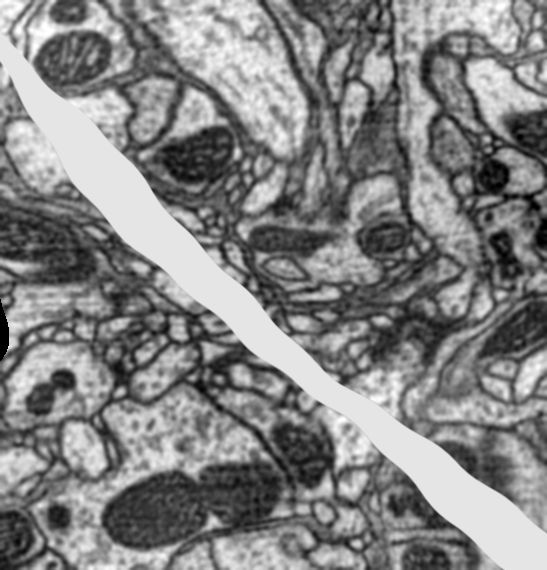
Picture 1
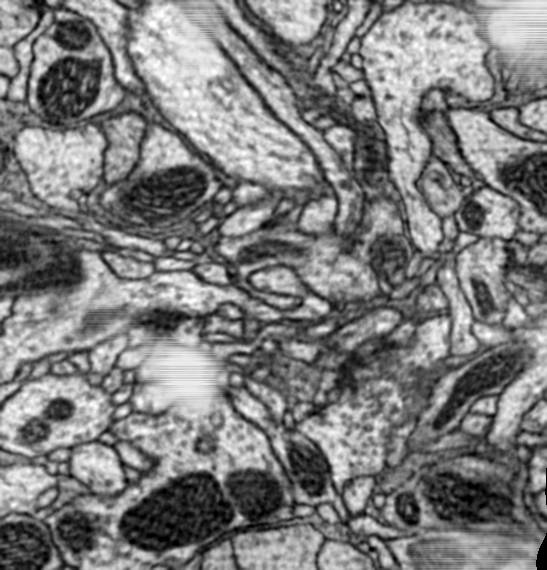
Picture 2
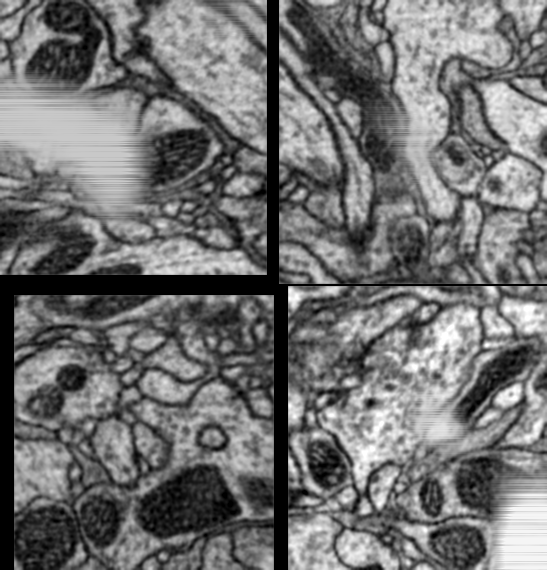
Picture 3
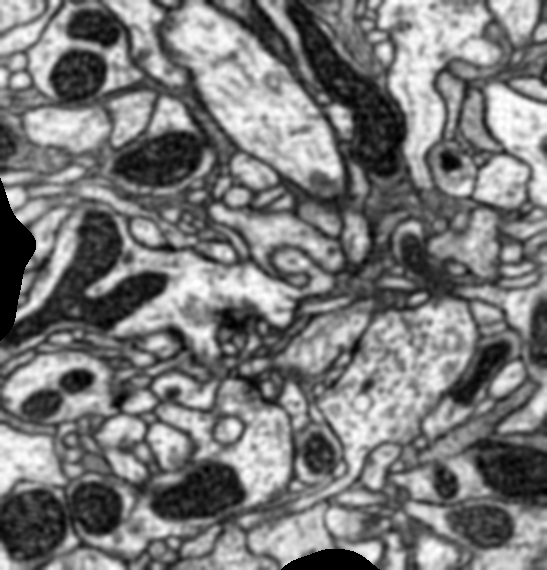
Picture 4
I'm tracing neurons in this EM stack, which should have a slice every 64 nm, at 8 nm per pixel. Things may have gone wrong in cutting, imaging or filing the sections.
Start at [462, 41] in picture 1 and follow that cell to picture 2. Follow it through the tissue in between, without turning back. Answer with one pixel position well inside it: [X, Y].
[435, 102]

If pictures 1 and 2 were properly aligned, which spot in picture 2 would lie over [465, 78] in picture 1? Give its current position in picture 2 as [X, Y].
[442, 121]

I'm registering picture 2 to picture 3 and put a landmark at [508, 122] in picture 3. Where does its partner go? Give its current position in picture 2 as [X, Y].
[488, 156]

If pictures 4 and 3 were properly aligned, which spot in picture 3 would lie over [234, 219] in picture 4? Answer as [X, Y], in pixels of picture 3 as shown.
[235, 207]

